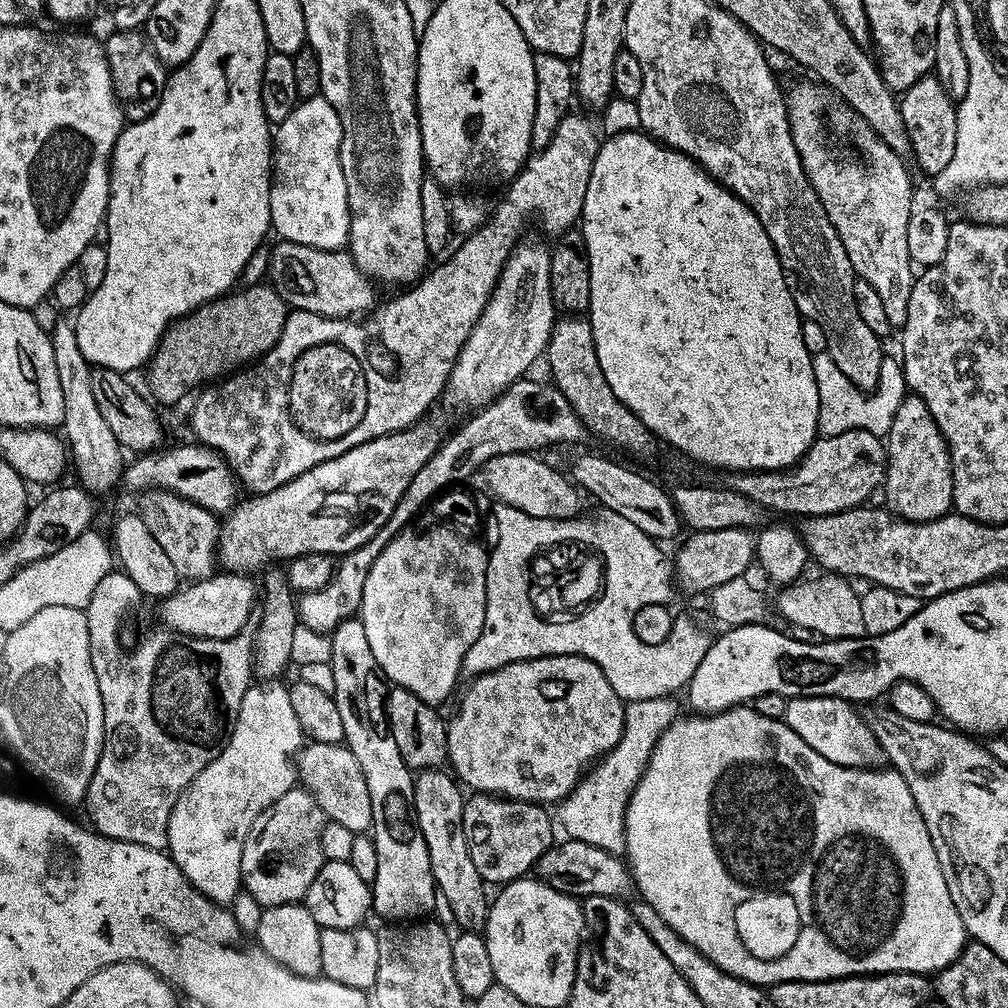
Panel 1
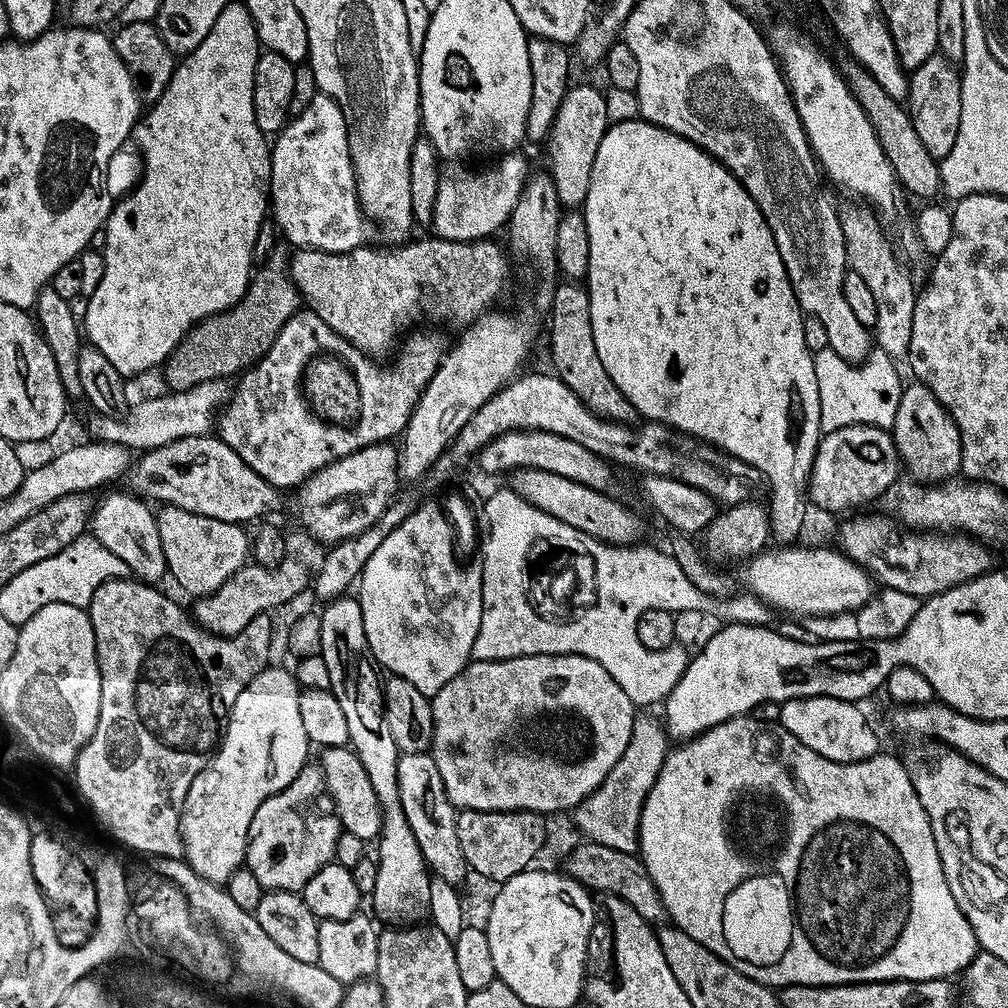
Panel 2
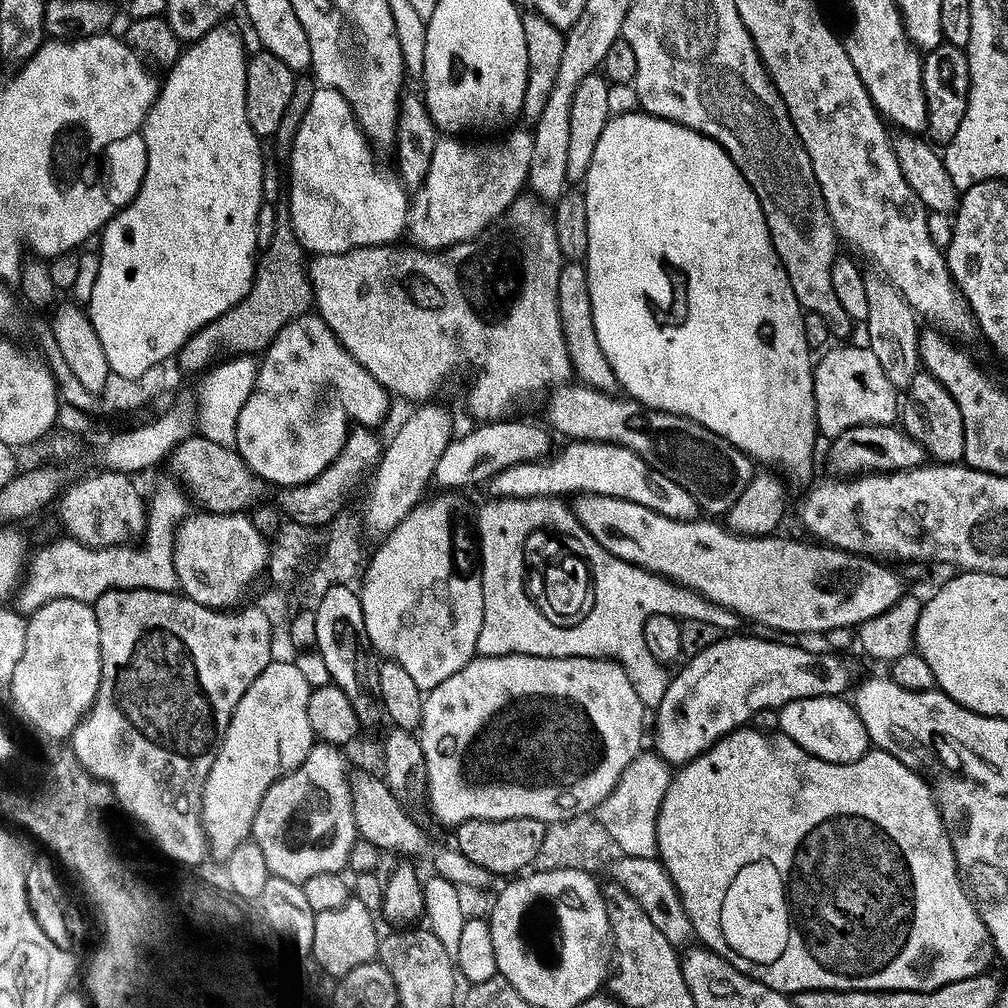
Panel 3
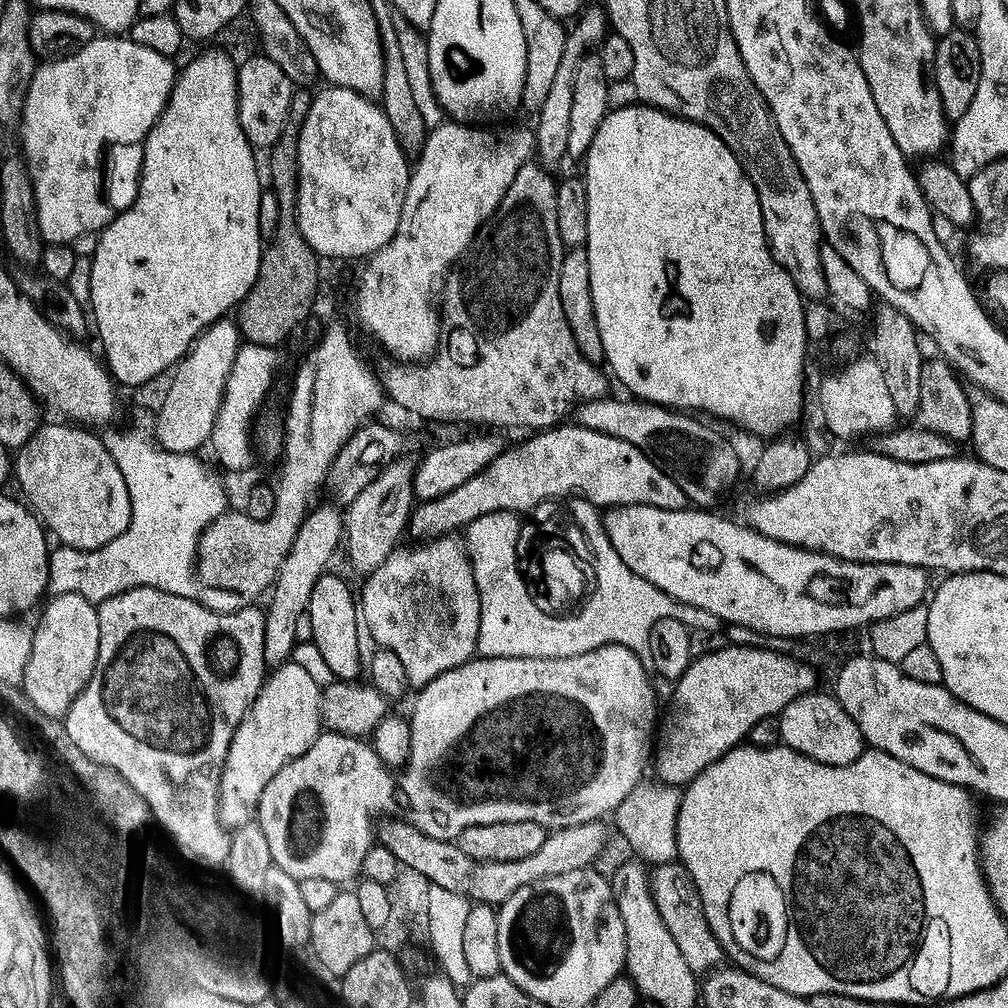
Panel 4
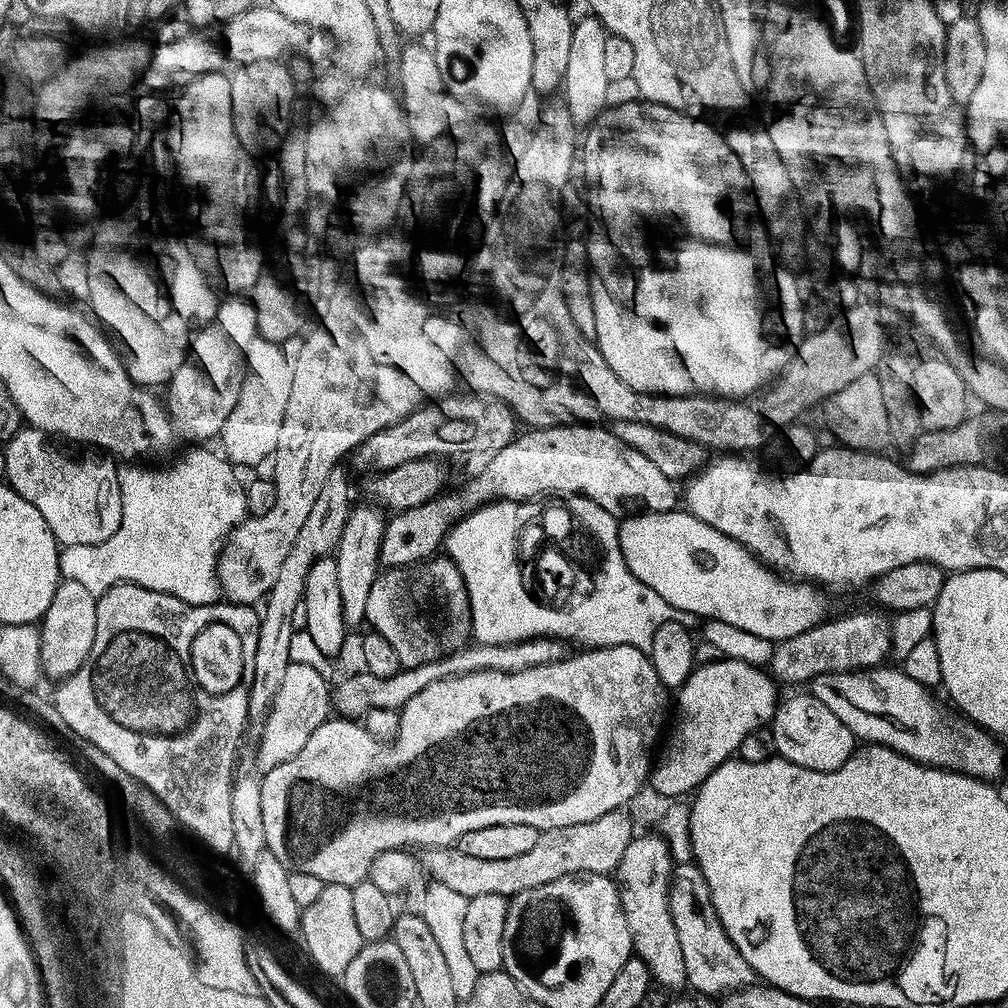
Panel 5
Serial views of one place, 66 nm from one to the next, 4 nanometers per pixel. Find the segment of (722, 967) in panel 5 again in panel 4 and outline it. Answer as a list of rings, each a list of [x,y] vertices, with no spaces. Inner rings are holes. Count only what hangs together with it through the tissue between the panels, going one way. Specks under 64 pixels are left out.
[[[676,862],[655,865],[650,872],[650,883],[658,914],[666,930],[670,930],[670,938],[674,938],[682,958],[686,958],[686,966],[690,966],[690,970],[697,974],[707,974],[721,967],[725,959],[724,947],[718,938],[714,938],[704,907],[700,905],[700,896],[694,891],[683,867]]]

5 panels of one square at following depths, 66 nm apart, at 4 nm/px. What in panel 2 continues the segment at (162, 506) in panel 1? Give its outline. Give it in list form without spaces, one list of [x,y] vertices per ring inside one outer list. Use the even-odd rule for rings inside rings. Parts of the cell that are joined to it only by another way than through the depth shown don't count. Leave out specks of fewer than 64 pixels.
[[[165,504],[156,512],[158,522],[158,538],[162,538],[162,554],[168,563],[167,575],[176,579],[180,588],[185,588],[192,598],[209,596],[222,586],[239,568],[244,567],[250,560],[250,536],[240,524],[227,524],[217,518],[203,517],[200,514],[190,513],[179,509],[176,505]]]

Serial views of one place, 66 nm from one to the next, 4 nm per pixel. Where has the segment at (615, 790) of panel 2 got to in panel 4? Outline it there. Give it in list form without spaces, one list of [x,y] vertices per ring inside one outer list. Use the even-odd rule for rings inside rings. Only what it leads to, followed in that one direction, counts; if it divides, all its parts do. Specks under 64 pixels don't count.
[[[646,780],[636,784],[614,809],[612,819],[616,824],[615,831],[628,840],[633,855],[643,863],[655,866],[669,864],[675,859],[676,812],[680,808],[681,795],[674,790],[669,791],[672,792],[670,794],[665,794],[666,790],[663,787],[651,783]]]

